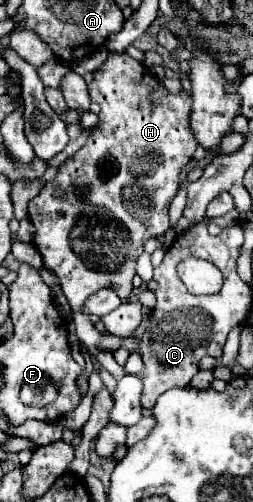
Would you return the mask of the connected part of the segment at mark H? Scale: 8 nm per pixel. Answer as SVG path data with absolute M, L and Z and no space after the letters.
M109 53L109 63L105 63L105 67L101 67L101 71L97 71L97 75L93 75L93 77L95 77L95 79L93 79L93 83L89 85L89 95L91 95L93 103L99 103L99 105L101 105L101 113L99 113L101 123L99 123L99 129L97 129L97 131L91 135L91 139L89 139L71 159L67 159L67 163L61 167L61 169L63 169L63 181L61 181L61 171L59 171L59 177L47 181L47 183L43 185L43 189L39 191L39 195L29 201L29 219L31 219L33 227L35 227L33 245L37 247L37 251L39 251L41 257L43 257L43 267L49 269L49 271L53 271L53 273L59 277L61 289L63 289L63 293L65 293L65 297L67 297L67 301L69 301L69 305L71 305L71 309L73 309L73 323L75 323L75 329L77 329L77 337L87 345L89 355L95 357L95 359L99 361L99 365L101 365L103 369L107 369L107 371L119 381L119 379L125 377L125 367L115 361L113 353L109 353L109 351L105 352L97 348L97 340L102 339L105 333L101 333L95 329L90 321L90 315L83 312L83 305L85 305L85 301L87 301L95 291L99 291L99 289L103 289L103 287L113 287L113 289L119 293L119 297L121 297L123 301L129 301L129 297L131 297L131 293L133 293L133 283L131 283L131 279L135 277L137 257L143 253L147 239L151 239L151 237L161 237L161 235L169 229L169 205L171 205L173 197L175 197L177 191L179 191L181 171L183 171L183 169L187 167L187 163L191 161L191 155L195 153L197 141L195 141L195 137L193 137L193 133L191 133L191 129L189 129L191 97L189 97L187 93L171 95L171 93L163 87L163 83L161 83L157 77L153 77L153 73L145 67L145 63L135 61L135 59L129 57L127 53L125 53L125 55L113 55L113 53Z

